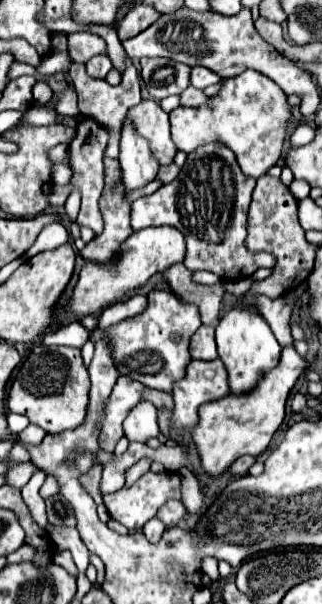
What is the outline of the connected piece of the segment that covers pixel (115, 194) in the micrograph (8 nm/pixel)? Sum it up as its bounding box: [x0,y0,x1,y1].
[81,179,133,263]

